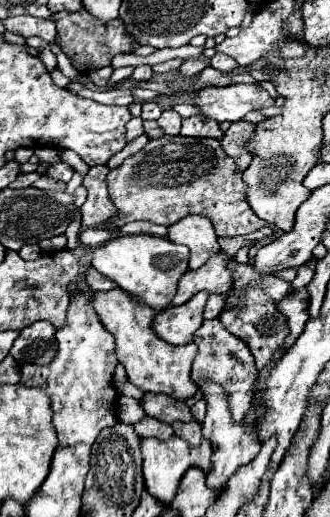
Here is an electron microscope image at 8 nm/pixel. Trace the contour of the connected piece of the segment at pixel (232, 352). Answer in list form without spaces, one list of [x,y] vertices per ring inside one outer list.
[[[217,318],[205,320],[201,330],[195,336],[197,336],[199,352],[193,360],[193,370],[191,370],[193,382],[197,384],[201,378],[207,378],[207,380],[219,384],[227,394],[227,402],[229,402],[233,422],[241,422],[249,410],[251,400],[253,400],[251,398],[251,386],[255,386],[255,362],[253,362],[249,348],[245,346],[243,340],[229,334]]]

